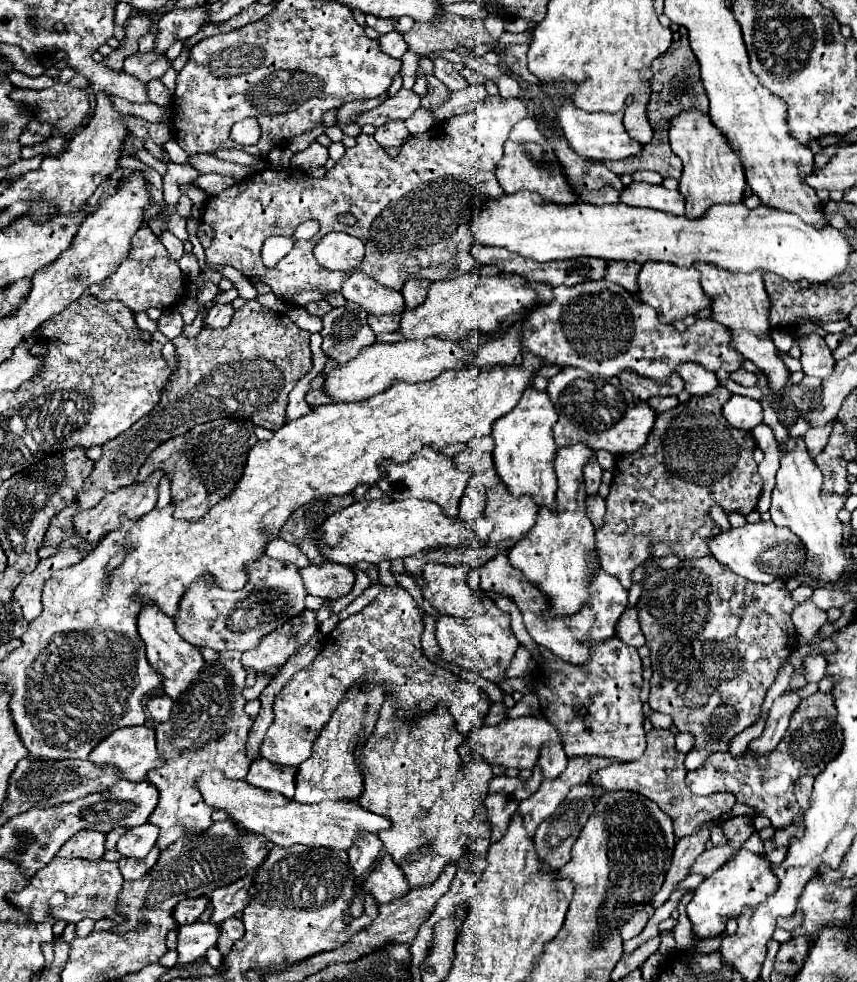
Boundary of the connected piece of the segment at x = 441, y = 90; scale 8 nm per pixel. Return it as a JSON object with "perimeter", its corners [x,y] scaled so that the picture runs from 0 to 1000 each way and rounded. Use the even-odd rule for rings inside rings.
{"perimeter":[[[496,77],[499,84],[499,97],[491,101],[491,108],[498,111],[510,110],[513,105],[522,101],[525,93],[506,77]]]}

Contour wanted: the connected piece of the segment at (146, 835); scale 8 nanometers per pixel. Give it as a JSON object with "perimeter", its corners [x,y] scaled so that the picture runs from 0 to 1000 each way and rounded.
{"perimeter":[[[167,839],[160,843],[151,843],[137,857],[134,864],[141,864],[144,874],[155,874],[155,876],[167,876],[174,866],[181,862],[183,855],[183,841]]]}

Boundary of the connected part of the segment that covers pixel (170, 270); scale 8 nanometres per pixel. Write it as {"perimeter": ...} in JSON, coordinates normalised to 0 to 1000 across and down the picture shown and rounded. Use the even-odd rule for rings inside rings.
{"perimeter":[[[167,230],[155,240],[151,261],[139,271],[139,275],[134,275],[130,283],[116,287],[113,291],[106,291],[106,299],[113,305],[141,305],[151,316],[174,316],[174,314],[190,316],[193,303],[216,301],[216,297],[218,297],[218,285],[209,269],[197,263],[197,257],[188,248],[188,244],[172,230]]]}

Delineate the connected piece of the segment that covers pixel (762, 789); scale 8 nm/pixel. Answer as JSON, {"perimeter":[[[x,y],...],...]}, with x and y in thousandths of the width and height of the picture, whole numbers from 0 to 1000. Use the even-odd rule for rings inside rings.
{"perimeter":[[[951,705],[932,717],[916,749],[904,764],[888,770],[879,768],[876,764],[869,764],[860,772],[848,768],[830,768],[820,784],[802,788],[802,800],[813,811],[853,807],[858,809],[860,817],[874,819],[883,823],[890,831],[895,831],[904,843],[916,843],[925,837],[932,825],[930,815],[925,815],[928,794],[937,788],[958,788],[960,780],[965,780],[965,776],[970,776],[970,772],[979,768],[979,752],[981,743],[974,735],[972,707]]]}

